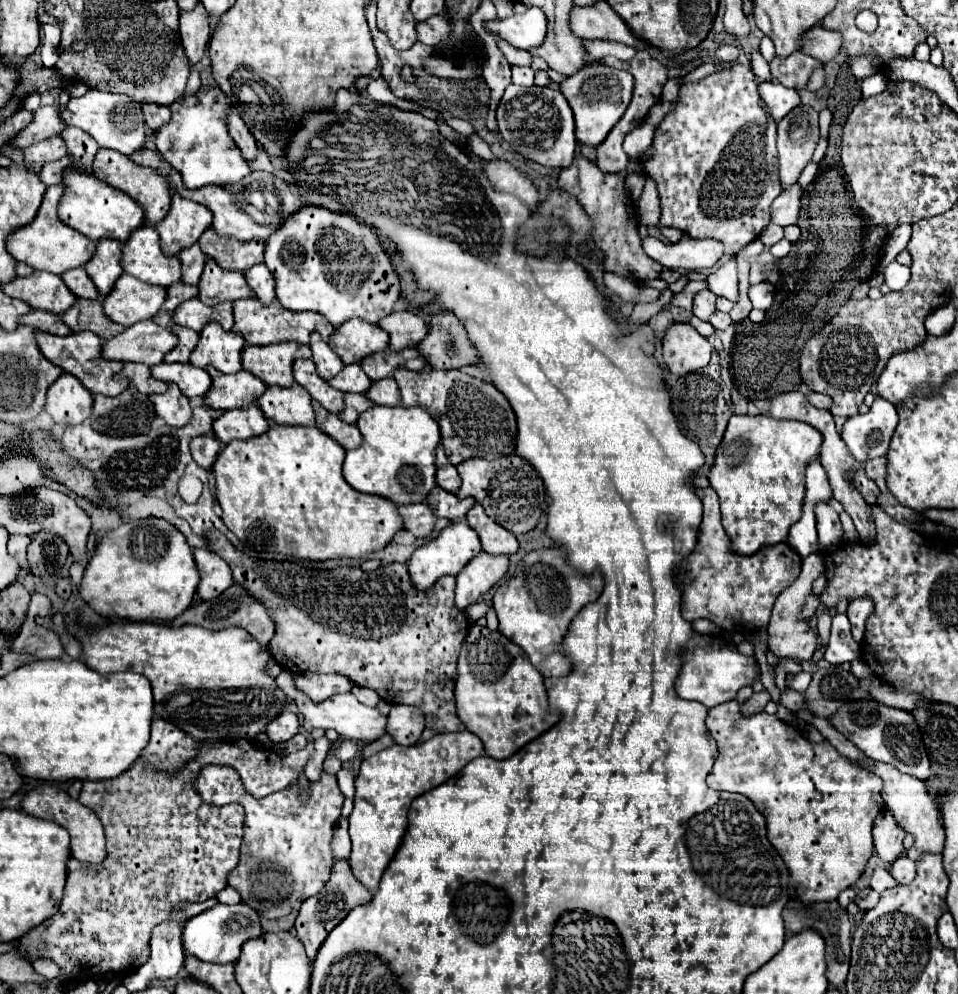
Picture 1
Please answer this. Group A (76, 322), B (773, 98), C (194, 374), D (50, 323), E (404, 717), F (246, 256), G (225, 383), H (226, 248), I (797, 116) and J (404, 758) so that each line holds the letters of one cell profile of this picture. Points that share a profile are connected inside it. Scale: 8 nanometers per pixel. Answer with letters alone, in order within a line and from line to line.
A
B
C
D
E
F H
G
I
J

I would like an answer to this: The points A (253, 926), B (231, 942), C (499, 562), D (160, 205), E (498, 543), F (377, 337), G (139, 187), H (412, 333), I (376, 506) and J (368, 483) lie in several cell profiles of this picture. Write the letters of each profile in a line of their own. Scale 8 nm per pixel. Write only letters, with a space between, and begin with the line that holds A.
A B
C
D G
E
F
H
I
J

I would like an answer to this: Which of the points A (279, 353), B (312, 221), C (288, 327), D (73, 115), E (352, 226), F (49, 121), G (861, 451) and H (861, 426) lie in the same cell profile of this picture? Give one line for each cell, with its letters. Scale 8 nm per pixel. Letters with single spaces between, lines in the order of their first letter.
A
B E
C
D
F
G H

